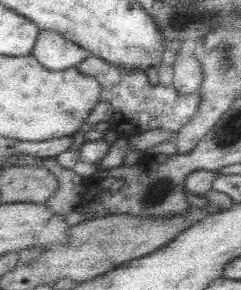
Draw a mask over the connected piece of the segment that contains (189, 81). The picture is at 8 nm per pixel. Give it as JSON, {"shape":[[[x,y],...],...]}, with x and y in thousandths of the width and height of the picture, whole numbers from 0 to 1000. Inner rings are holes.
{"shape":[[[813,197],[710,200],[718,224],[722,300],[759,334],[822,317],[842,269],[842,241]]]}

